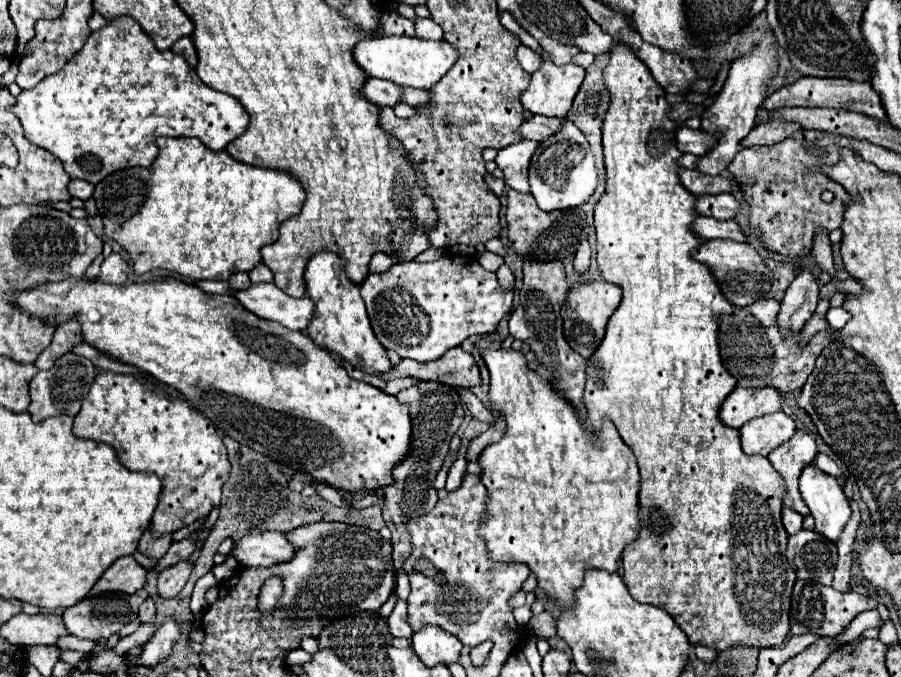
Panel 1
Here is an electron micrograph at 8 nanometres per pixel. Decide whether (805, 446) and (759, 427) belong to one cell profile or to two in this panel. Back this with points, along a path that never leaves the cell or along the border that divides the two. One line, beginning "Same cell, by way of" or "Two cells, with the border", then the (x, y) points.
Two cells, with the border (767, 457), (773, 449), (790, 440), (797, 429)

